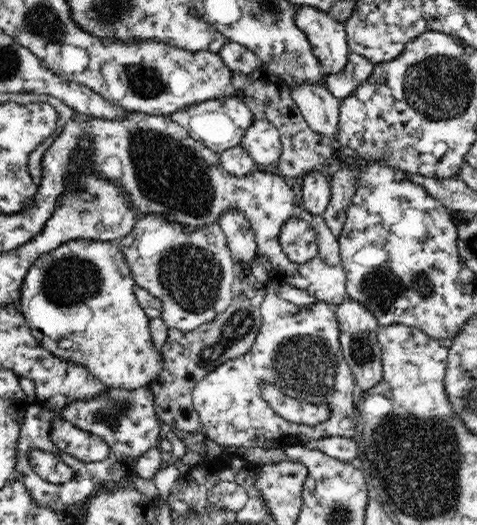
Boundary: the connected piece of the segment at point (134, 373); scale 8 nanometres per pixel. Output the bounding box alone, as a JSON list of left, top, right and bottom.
[21,240,163,390]

